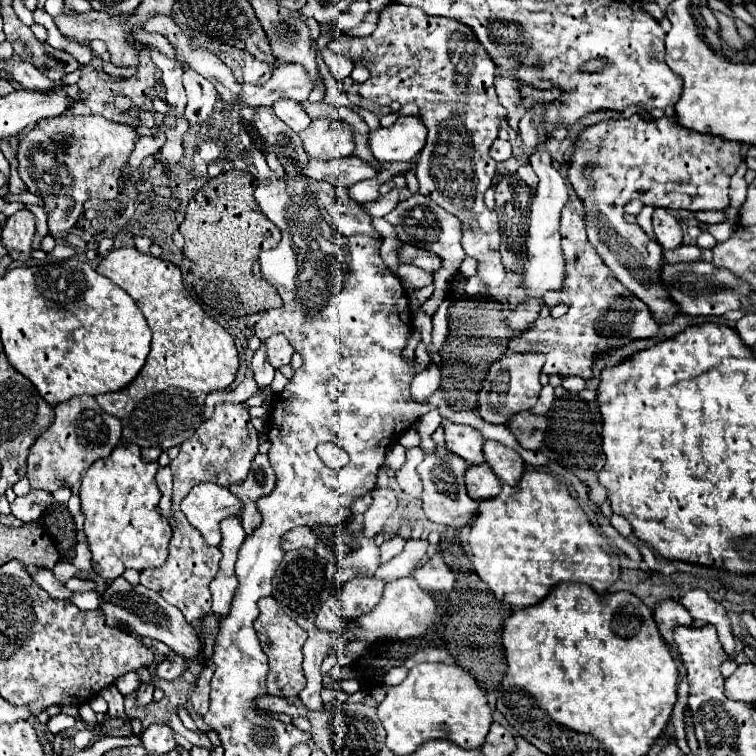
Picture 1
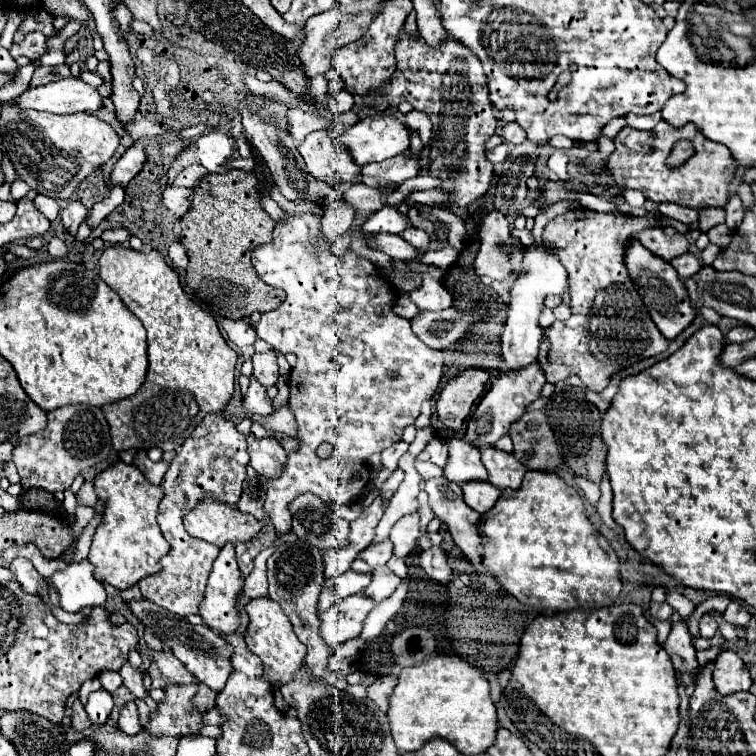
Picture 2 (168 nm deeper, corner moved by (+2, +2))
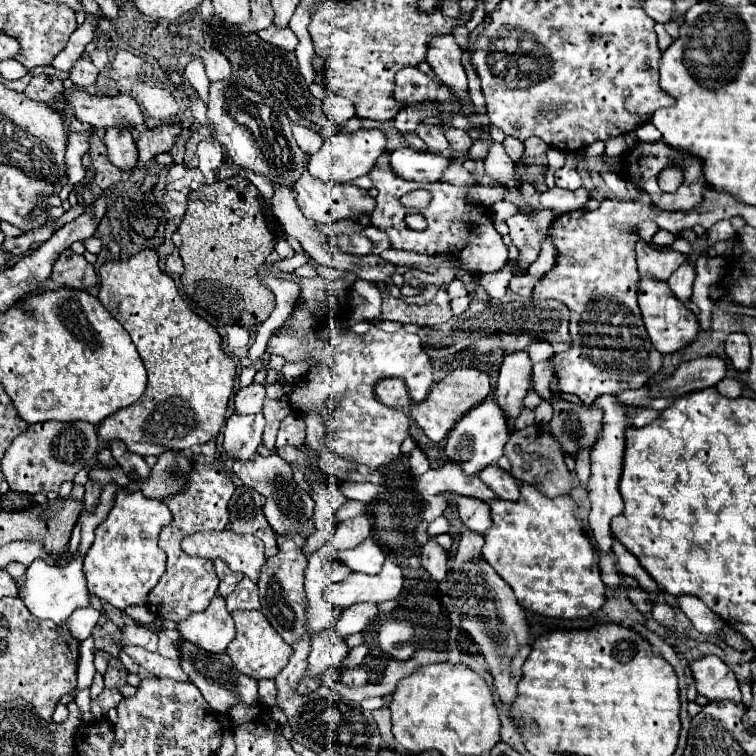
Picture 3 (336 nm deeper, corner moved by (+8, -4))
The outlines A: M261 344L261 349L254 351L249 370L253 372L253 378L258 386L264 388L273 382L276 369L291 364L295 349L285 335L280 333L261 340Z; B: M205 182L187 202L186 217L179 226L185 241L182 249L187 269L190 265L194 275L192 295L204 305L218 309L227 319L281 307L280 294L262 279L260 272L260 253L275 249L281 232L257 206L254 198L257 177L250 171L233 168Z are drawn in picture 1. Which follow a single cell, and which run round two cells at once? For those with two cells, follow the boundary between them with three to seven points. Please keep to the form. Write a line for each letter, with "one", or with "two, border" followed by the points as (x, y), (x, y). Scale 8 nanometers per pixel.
A: two, border (265, 340), (267, 359), (276, 368)
B: one

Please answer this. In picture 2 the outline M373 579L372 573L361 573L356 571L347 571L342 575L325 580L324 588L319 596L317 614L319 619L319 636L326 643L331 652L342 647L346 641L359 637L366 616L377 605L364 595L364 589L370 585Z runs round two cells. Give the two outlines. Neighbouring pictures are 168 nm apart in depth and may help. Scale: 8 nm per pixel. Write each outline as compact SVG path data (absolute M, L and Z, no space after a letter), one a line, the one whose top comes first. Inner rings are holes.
M347 571L347 573L325 580L324 588L319 596L317 614L324 613L339 601L350 597L350 595L364 592L364 589L372 582L372 579L373 572L356 573L356 571Z
M363 592L350 595L324 613L318 614L319 636L331 652L342 647L346 641L359 637L366 616L377 605Z

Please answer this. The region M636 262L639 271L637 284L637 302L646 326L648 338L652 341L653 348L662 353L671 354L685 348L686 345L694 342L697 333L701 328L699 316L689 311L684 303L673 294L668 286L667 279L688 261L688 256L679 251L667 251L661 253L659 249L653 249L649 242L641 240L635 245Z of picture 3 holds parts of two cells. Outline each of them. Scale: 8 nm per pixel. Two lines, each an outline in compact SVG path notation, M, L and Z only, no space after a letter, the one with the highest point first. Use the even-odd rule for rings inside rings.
M641 240L635 245L636 262L639 276L659 279L667 282L667 279L688 261L688 256L679 251L667 251L661 253L659 249L653 249L649 242Z
M639 276L637 302L648 338L652 341L653 348L663 355L675 353L696 339L701 328L699 316L694 315L692 311L685 307L684 303L681 303L680 299L670 290L667 282L660 282L659 279L647 276Z

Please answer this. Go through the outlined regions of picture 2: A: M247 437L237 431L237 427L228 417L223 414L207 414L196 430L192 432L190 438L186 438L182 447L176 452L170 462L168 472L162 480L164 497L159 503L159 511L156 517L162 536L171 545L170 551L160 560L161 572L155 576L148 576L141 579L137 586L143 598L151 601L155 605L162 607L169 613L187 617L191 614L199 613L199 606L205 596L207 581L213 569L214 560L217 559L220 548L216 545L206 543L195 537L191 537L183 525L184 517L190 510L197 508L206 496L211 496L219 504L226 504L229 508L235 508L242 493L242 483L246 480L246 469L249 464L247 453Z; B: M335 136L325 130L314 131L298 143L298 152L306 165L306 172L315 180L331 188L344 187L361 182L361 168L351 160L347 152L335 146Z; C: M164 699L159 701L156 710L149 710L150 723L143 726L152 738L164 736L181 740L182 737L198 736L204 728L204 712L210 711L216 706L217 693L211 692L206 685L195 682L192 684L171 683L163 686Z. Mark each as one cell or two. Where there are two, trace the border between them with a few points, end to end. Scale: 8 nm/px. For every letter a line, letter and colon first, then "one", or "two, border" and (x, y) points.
A: one
B: one
C: two, border (199, 683), (198, 691), (192, 698), (192, 703), (204, 711)

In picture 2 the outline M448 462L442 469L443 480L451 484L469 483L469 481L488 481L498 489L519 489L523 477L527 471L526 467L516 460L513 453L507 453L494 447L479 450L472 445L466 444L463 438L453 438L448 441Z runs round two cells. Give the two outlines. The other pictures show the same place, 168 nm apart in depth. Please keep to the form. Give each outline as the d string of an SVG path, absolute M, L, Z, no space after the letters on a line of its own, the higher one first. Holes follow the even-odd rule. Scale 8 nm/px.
M463 438L448 441L448 462L442 469L443 480L451 484L469 483L469 481L487 481L488 473L481 461L481 450L466 444Z
M494 447L481 449L481 461L488 473L487 481L498 489L519 489L526 467L516 460L513 453L507 453Z

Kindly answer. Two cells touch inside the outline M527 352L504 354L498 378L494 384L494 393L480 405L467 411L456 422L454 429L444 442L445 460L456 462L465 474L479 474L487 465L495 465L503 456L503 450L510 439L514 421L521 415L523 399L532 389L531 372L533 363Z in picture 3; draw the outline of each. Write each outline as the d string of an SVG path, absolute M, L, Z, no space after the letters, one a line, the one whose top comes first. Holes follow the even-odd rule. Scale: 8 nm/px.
M527 352L504 354L498 378L494 384L494 396L505 417L508 417L510 428L521 415L523 399L532 389L531 372L533 363Z
M494 394L485 399L480 405L467 411L456 422L454 429L448 434L444 442L445 460L456 462L465 474L479 474L487 465L495 465L503 456L503 450L510 439L513 428L508 424L508 417L505 417L504 410L497 403Z

